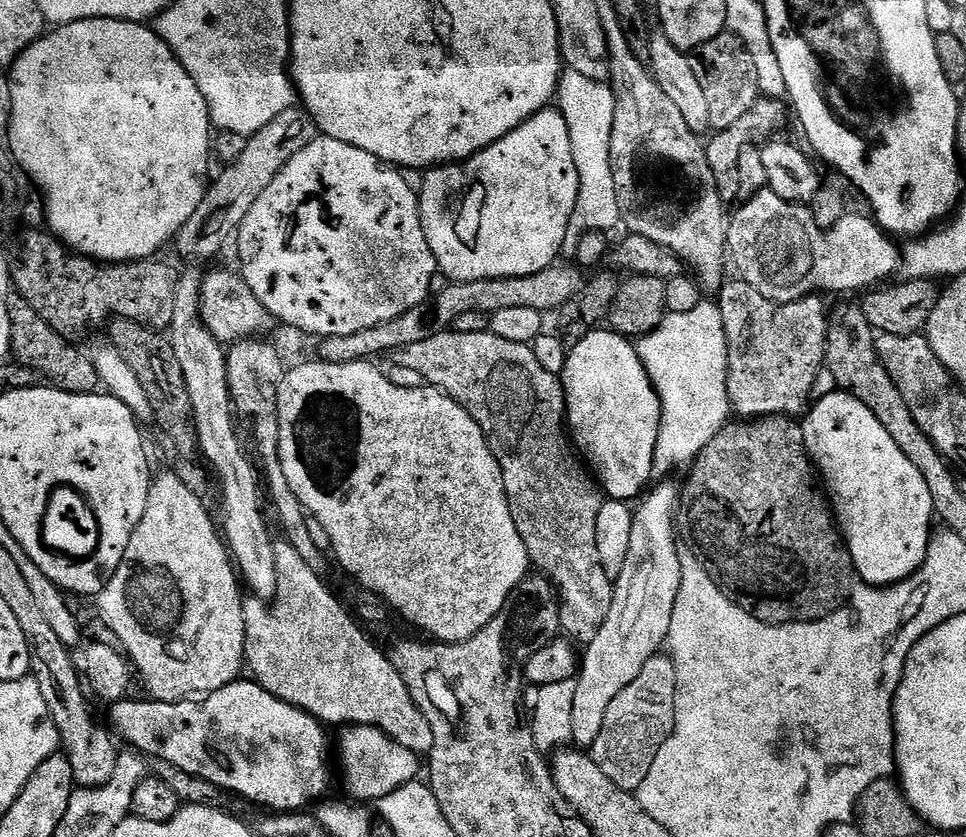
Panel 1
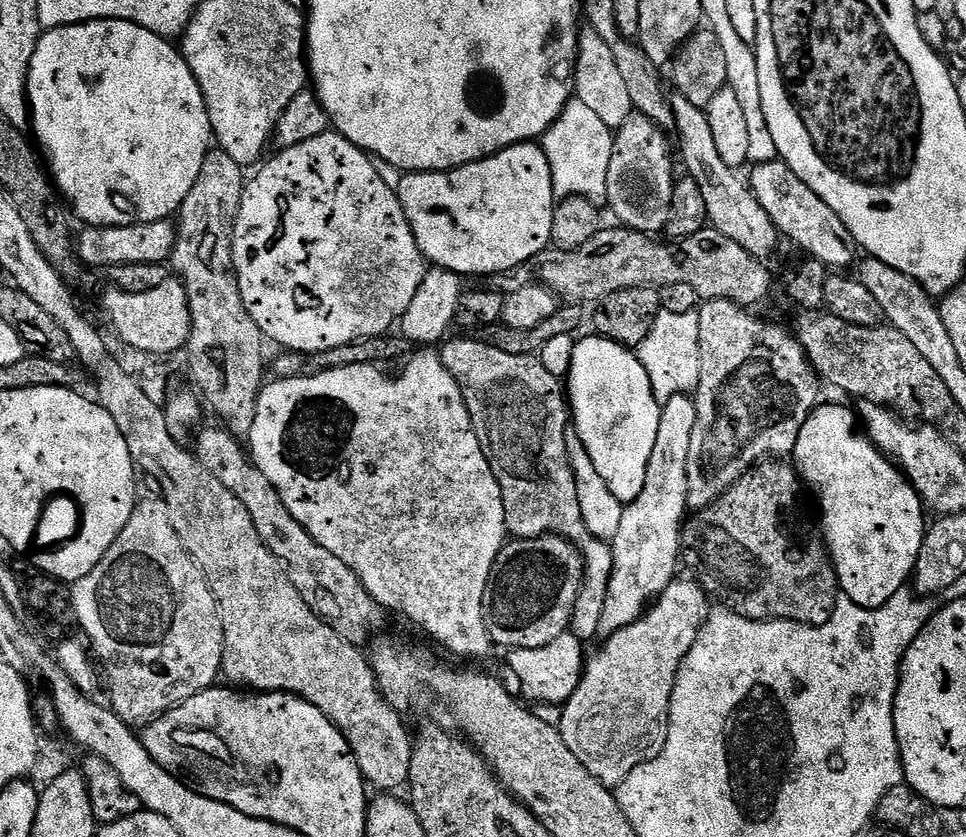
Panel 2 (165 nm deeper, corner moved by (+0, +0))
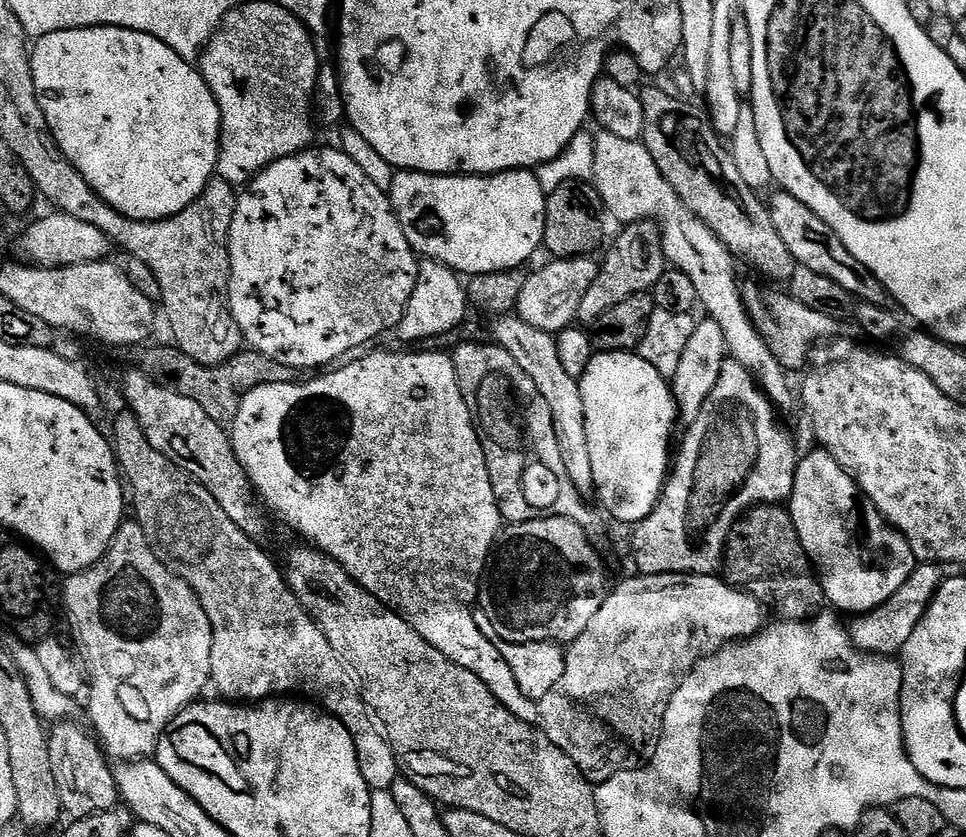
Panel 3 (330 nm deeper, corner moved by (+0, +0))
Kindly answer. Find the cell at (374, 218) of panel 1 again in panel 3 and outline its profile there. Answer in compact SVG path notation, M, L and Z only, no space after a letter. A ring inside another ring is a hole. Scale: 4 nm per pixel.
M339 147L315 148L287 156L262 169L255 180L239 193L228 235L228 309L244 335L244 344L251 351L266 354L266 358L274 358L274 362L282 362L291 368L320 370L335 365L339 356L370 343L375 336L383 332L391 333L397 328L402 322L402 314L406 314L410 294L414 294L420 266L417 253L413 252L406 234L402 234L402 226L392 209L389 193L378 190L378 186L374 186L374 182L362 174L358 164Z

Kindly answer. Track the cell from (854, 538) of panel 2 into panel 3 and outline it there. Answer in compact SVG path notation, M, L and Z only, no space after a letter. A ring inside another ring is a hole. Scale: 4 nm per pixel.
M830 452L801 455L790 511L804 552L820 581L825 601L844 612L872 612L910 578L914 557L903 535L866 499L856 480Z

